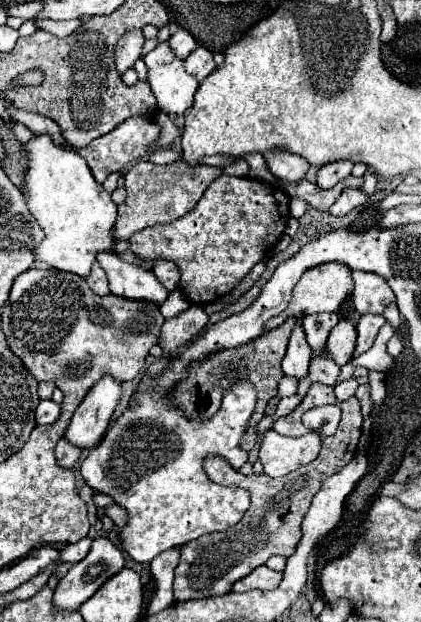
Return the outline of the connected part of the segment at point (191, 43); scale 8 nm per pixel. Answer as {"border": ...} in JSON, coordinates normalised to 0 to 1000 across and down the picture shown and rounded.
{"border":[[[425,47],[425,50],[416,50],[401,59],[401,76],[406,76],[406,82],[411,82],[416,92],[439,95],[468,76],[468,69],[463,69],[458,56],[444,47]]]}

